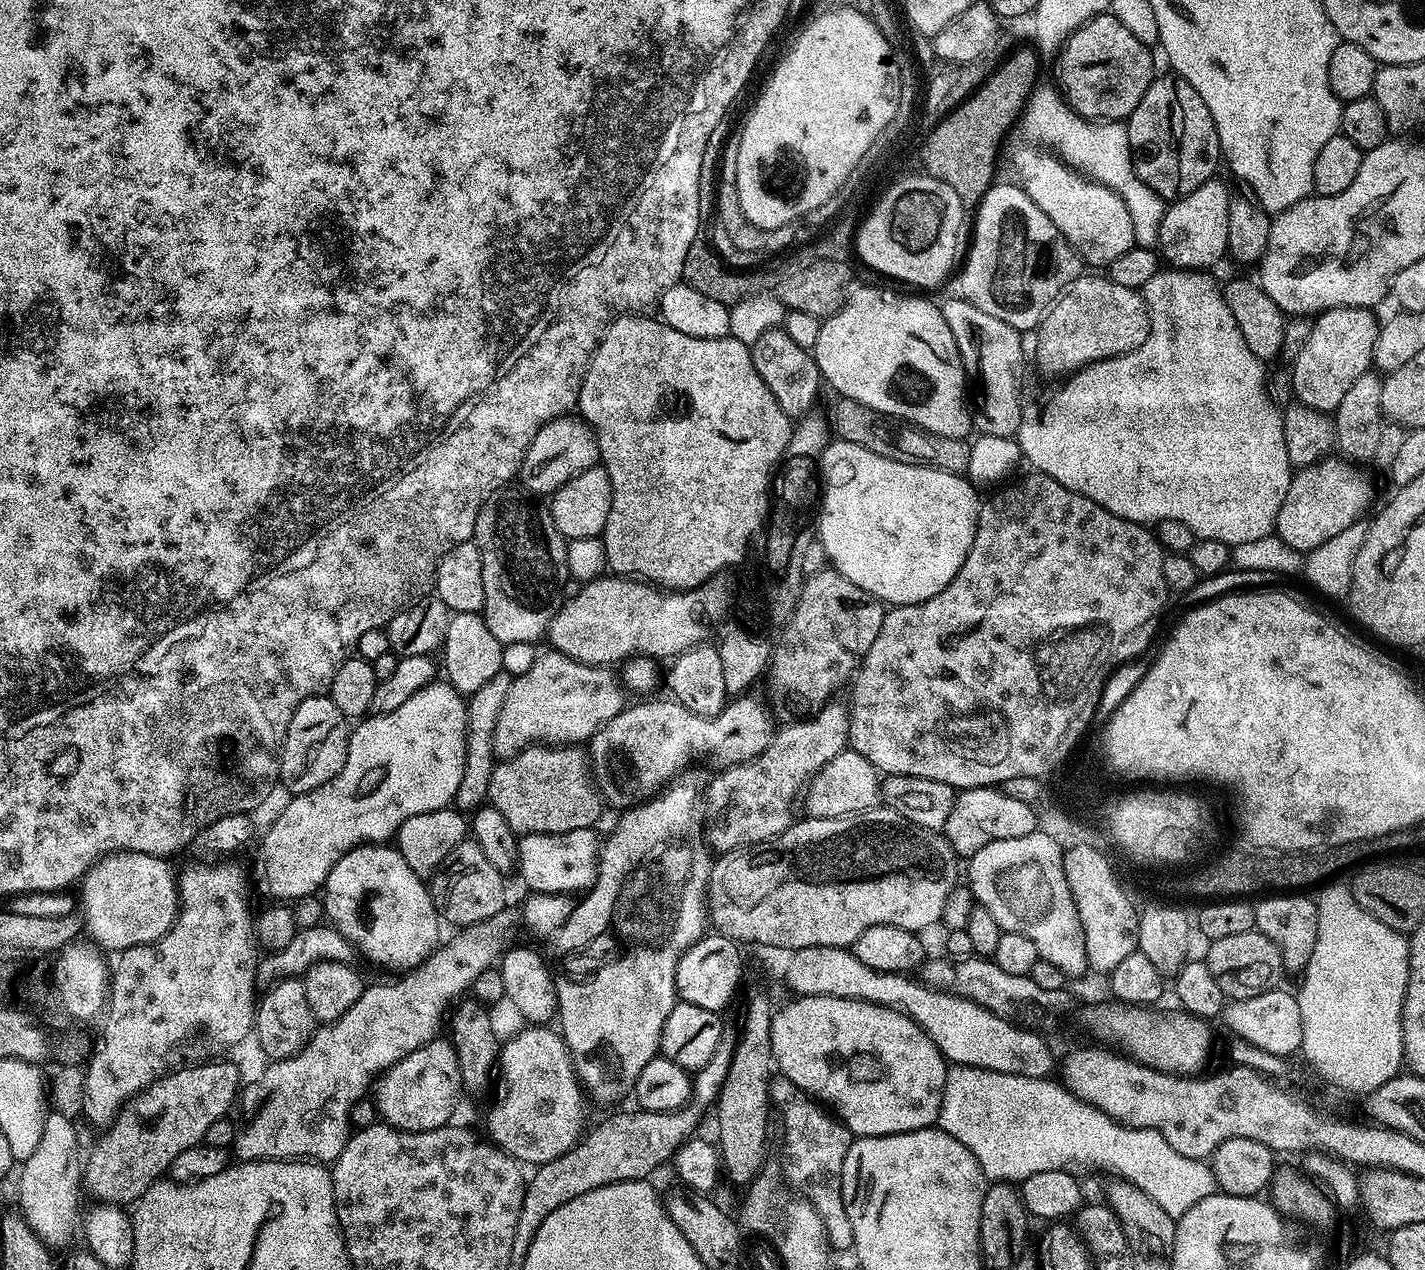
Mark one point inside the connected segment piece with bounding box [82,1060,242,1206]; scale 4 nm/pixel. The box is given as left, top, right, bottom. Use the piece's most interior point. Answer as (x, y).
(154, 1126)

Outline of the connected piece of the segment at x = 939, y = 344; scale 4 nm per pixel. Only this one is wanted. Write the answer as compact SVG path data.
M888 286L883 287L853 287L849 291L848 299L844 301L833 316L827 317L823 321L822 330L818 334L818 342L814 349L816 365L820 371L823 383L828 384L834 391L845 400L853 400L854 402L862 402L866 406L870 406L874 410L878 410L887 416L897 416L900 420L907 420L910 424L915 424L917 428L924 429L925 432L931 432L934 436L945 436L946 438L965 439L974 428L974 416L970 411L970 396L964 393L964 376L966 377L966 369L964 367L964 359L960 357L958 346L954 342L954 334L950 330L950 326L946 322L943 311L939 307L936 308L928 300L923 300L923 295L912 294L916 296L903 296L900 292L891 292Z

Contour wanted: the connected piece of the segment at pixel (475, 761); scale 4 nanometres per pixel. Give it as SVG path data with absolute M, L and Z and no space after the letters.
M501 670L485 682L479 690L470 693L466 700L468 710L468 753L464 763L462 782L458 782L455 807L465 814L475 813L488 799L490 790L490 774L498 763L497 757L492 751L492 731L498 724L498 713L502 711L502 702L506 702L506 694L510 691L514 676L511 672Z

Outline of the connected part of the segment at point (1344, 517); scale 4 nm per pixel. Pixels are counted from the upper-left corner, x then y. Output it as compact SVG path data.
M1323 458L1316 464L1307 464L1304 468L1299 469L1292 477L1290 490L1286 490L1286 502L1282 502L1282 510L1278 510L1275 535L1280 536L1282 541L1301 554L1322 546L1322 542L1334 538L1334 534L1342 534L1346 526L1359 524L1369 515L1368 507L1372 504L1371 478L1362 469L1347 464L1347 462L1352 463L1347 459L1344 459L1345 461L1332 459Z

